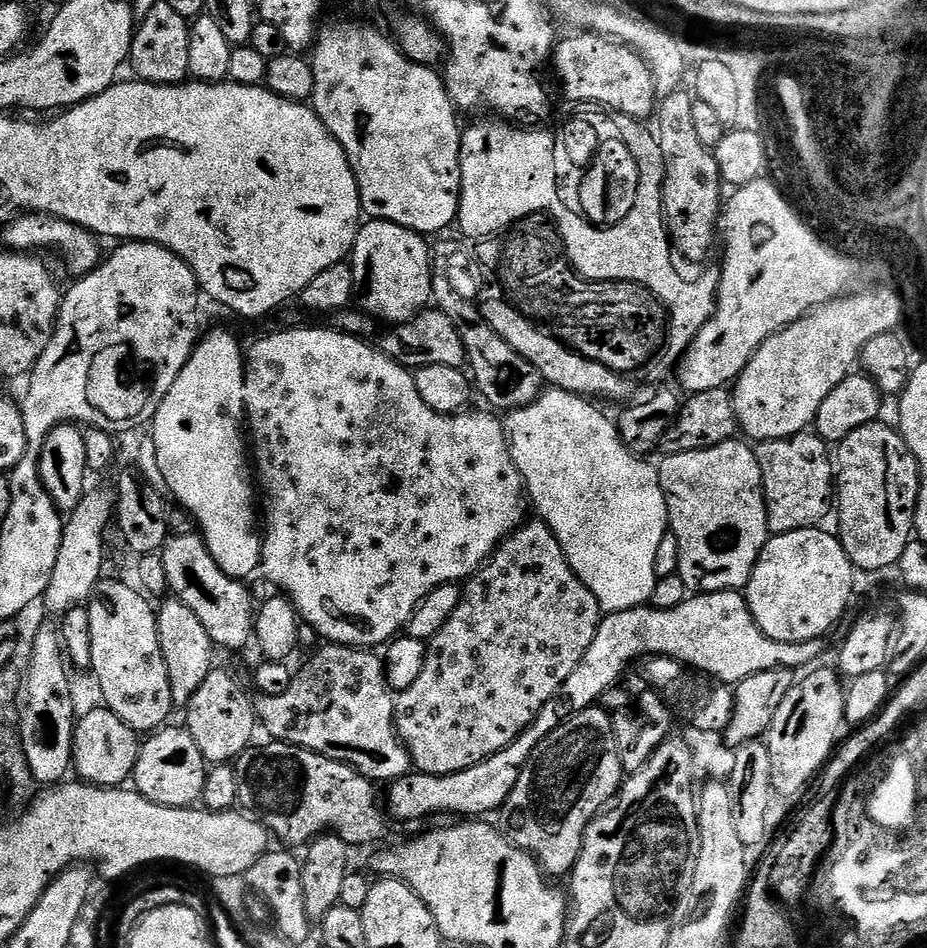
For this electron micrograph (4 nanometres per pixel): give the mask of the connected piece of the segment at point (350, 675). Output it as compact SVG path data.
M325 643L293 675L292 684L278 697L257 695L256 719L259 727L269 732L273 741L293 744L331 760L349 764L358 774L373 782L391 782L413 771L412 759L396 733L394 694L384 677L384 661L375 651L351 648L345 644Z

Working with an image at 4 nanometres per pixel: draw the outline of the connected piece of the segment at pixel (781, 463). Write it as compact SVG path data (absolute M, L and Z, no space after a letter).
M805 430L785 440L757 443L754 451L762 470L769 533L793 532L819 525L834 496L834 460L826 441Z

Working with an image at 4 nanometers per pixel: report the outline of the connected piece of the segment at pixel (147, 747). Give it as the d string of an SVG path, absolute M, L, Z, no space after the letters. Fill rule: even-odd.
M165 726L141 743L134 773L135 791L150 802L171 808L191 808L201 799L209 769L202 750L194 743L187 727Z

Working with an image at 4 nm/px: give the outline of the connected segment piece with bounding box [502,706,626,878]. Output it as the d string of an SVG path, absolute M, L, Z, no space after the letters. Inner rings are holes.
M599 706L571 713L561 719L559 726L522 765L522 774L518 774L518 786L514 786L502 809L503 831L516 847L530 853L549 877L567 877L580 856L588 824L616 799L616 793L620 791L625 779L626 773L618 754L611 715Z

